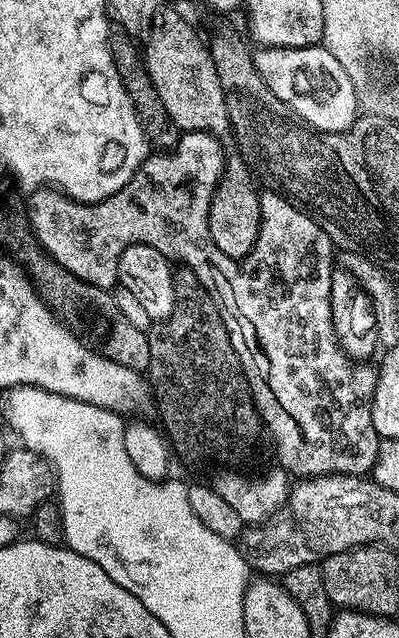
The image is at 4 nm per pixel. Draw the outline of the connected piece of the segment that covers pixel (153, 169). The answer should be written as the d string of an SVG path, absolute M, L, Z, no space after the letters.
M182 132L178 136L177 144L172 149L157 151L146 157L145 162L135 171L135 175L118 193L102 201L97 201L93 205L89 205L85 201L77 201L56 187L42 187L32 190L28 194L27 216L29 225L32 226L33 233L36 234L45 250L59 264L67 267L67 271L71 271L71 275L75 275L100 289L112 290L118 284L119 259L123 255L123 251L132 245L155 247L155 251L159 251L164 257L169 258L170 262L176 263L195 274L201 286L213 296L215 309L221 312L219 320L221 324L227 327L231 347L235 347L235 351L239 355L249 390L253 392L253 402L257 404L257 413L261 417L262 426L267 430L267 433L273 436L273 441L277 444L277 457L281 460L278 461L280 468L297 479L322 477L328 473L345 473L348 477L368 474L376 461L376 453L379 451L382 440L377 436L375 427L371 423L371 407L373 406L377 374L372 368L368 369L370 367L368 364L351 363L345 353L337 348L337 336L333 330L333 320L331 319L331 279L335 268L333 241L325 234L323 227L319 227L319 223L312 221L302 209L297 208L292 201L281 199L278 200L277 214L274 217L262 216L261 230L257 236L257 242L253 245L253 250L240 260L236 257L223 255L223 251L219 251L219 247L215 247L209 234L209 208L211 207L213 192L217 189L217 182L221 180L221 173L225 169L225 155L226 150L223 148L222 142L218 141L216 137L212 137L210 133Z

